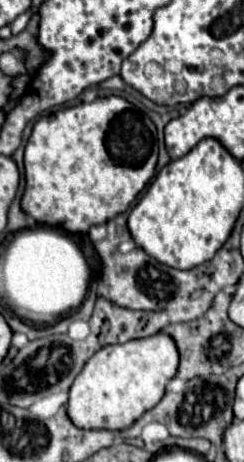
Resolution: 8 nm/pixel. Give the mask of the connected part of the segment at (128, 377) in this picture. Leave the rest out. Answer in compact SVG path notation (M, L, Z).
M167 333L131 339L99 349L75 377L69 389L67 415L83 429L123 431L131 427L147 409L155 407L165 395L167 383L179 367L179 351Z

